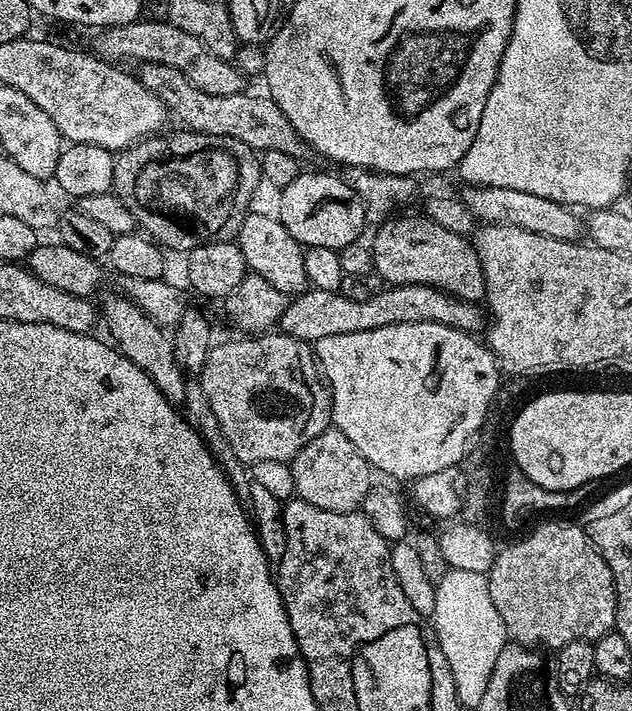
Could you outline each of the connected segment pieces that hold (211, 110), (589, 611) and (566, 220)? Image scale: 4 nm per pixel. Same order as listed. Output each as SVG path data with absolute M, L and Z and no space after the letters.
M142 64L138 68L138 77L142 86L164 103L167 111L181 120L185 129L202 134L218 134L226 138L238 138L238 142L246 142L257 153L266 150L283 150L286 154L297 158L309 155L308 144L290 126L290 118L282 114L282 110L267 95L248 96L244 92L238 94L206 94L206 90L198 90L194 82L186 78L178 70L161 64Z
M560 518L545 519L548 521L538 525L529 536L514 541L509 548L501 547L492 569L486 573L490 598L509 637L515 643L539 646L544 650L555 650L575 640L595 642L616 626L616 587L606 558L602 558L579 523L556 519Z
M506 186L461 187L458 199L480 224L518 226L518 230L530 230L530 234L546 234L546 238L579 241L582 236L582 220L575 216L567 204L559 204L550 198L538 198L538 194L526 194L526 190L506 190Z

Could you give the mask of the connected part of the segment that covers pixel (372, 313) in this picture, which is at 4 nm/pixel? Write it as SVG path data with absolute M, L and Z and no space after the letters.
M393 284L381 289L381 292L373 291L365 300L354 301L344 297L340 291L318 290L309 286L289 299L278 325L279 331L309 342L330 338L334 334L358 334L362 330L414 322L434 322L473 334L485 331L486 312L475 300L463 300L429 284Z

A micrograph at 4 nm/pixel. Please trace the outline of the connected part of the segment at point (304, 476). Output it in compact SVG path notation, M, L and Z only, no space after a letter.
M330 426L318 438L306 442L300 453L290 462L295 495L301 500L310 502L331 512L354 512L366 494L374 487L374 469L362 458L358 446L342 434L335 426Z

